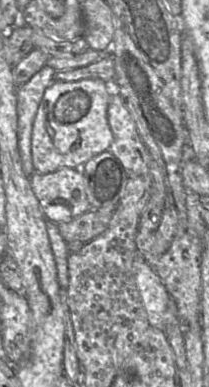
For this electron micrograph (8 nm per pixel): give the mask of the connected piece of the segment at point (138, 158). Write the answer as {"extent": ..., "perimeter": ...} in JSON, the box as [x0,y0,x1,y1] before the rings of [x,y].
{"extent":[105,82,150,177],"perimeter":[[[105,82],[110,87],[107,118],[113,134],[109,152],[121,162],[128,177],[147,176],[150,153],[142,141],[136,124],[123,105],[115,82]]]}

